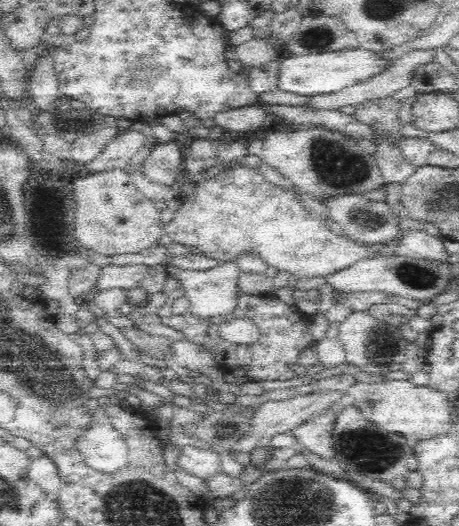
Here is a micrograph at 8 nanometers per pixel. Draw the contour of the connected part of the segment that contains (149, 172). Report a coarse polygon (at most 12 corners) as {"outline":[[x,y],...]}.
{"outline":[[171,139],[152,147],[140,170],[170,186],[181,180],[184,148]]}

